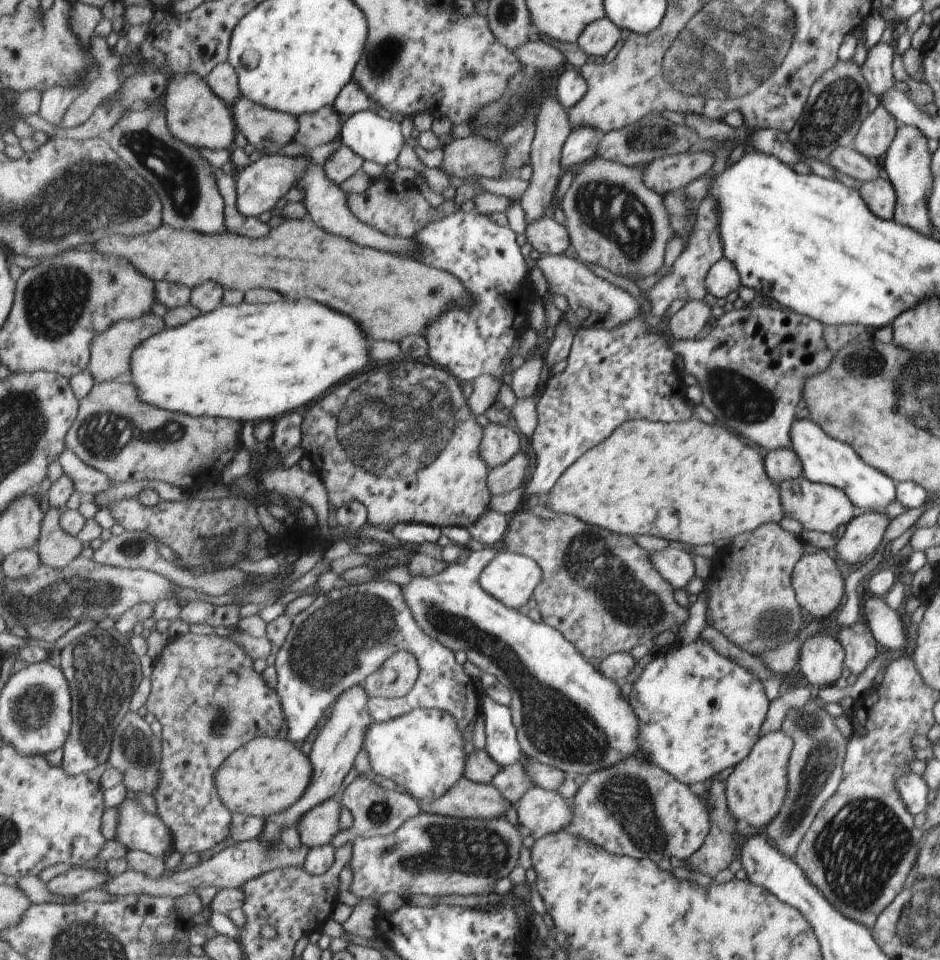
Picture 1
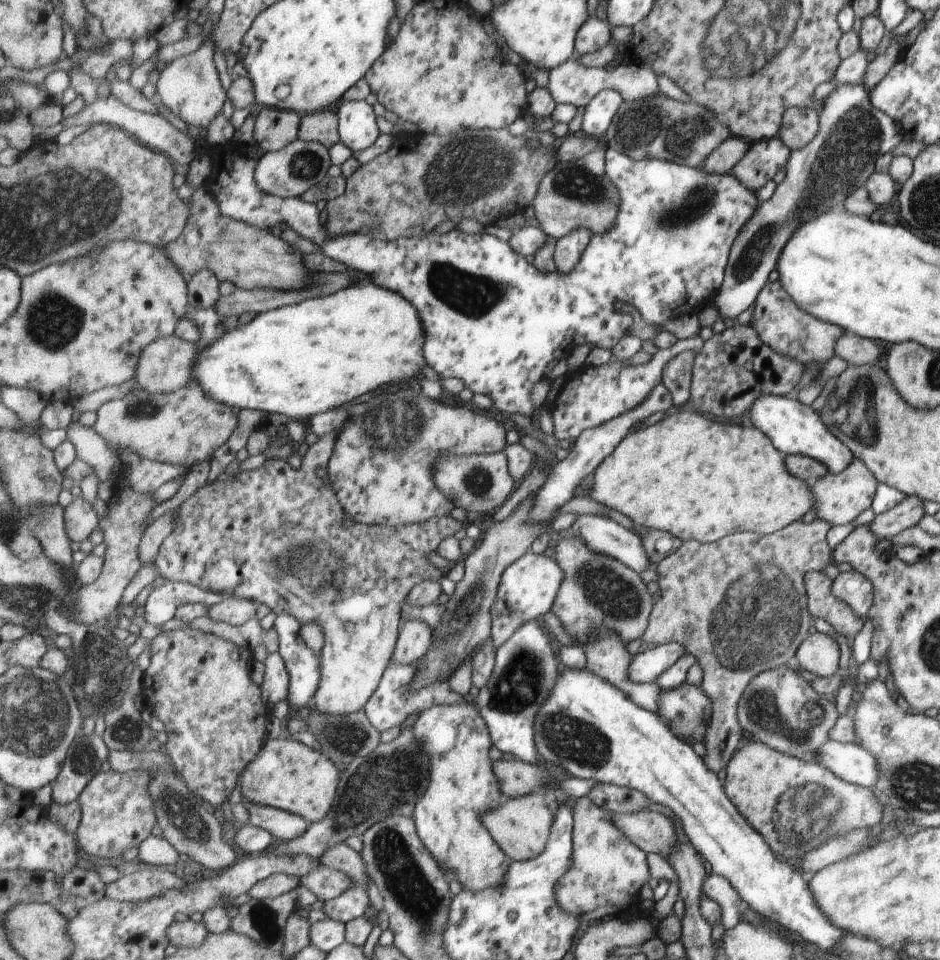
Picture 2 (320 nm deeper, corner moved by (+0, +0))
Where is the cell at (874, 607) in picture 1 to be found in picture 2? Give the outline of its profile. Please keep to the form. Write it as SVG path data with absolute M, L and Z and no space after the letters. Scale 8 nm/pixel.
M850 569L839 573L830 587L835 597L850 605L859 618L865 618L872 603L872 584L866 576Z

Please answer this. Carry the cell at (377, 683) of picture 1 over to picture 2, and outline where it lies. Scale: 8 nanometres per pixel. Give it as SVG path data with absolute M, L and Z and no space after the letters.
M419 619L403 621L392 665L417 664L418 660L422 659L429 650L432 631L427 621Z

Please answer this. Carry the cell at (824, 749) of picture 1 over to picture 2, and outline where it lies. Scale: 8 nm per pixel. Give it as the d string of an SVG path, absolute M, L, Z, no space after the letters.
M796 662L767 669L750 680L738 700L737 717L740 728L752 734L753 740L768 747L801 758L814 760L814 750L827 739L827 731L835 724L838 714L830 697L818 695L797 673Z

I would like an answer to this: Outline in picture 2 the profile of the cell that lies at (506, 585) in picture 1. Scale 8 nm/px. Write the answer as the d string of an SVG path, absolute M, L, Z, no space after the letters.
M530 550L507 568L498 588L498 599L492 608L494 626L491 637L494 638L496 652L508 642L520 624L534 621L550 610L563 584L563 573L556 560L542 553L533 554Z

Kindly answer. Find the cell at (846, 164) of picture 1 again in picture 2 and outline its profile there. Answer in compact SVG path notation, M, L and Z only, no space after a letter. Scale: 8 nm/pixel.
M786 108L782 116L781 130L778 137L789 149L802 147L816 133L818 120L816 110L811 108Z

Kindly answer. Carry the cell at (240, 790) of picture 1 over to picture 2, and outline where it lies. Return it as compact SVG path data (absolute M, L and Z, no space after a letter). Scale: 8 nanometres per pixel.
M290 737L267 739L257 758L248 764L241 776L241 794L247 801L295 813L312 824L331 812L342 773L334 760L307 744Z

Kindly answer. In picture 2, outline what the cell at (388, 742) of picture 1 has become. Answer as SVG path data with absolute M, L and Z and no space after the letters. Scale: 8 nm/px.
M461 701L452 705L435 705L425 709L419 714L413 726L418 739L424 749L429 753L431 761L431 788L427 790L427 796L423 796L419 808L415 808L415 816L419 836L423 844L435 857L435 860L452 873L458 882L462 884L463 891L478 893L486 889L498 889L507 878L511 862L508 861L506 852L499 846L490 830L484 823L484 817L490 812L502 806L508 798L502 791L500 780L494 773L494 762L491 756L486 755L493 748L494 742L490 726L483 718L478 705L471 701Z

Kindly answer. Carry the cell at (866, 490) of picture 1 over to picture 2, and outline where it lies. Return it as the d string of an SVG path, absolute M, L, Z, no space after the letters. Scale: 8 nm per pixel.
M767 393L757 396L747 412L753 427L766 434L779 452L784 455L803 455L826 465L827 472L841 472L852 460L853 453L844 445L822 420L821 414L797 399Z

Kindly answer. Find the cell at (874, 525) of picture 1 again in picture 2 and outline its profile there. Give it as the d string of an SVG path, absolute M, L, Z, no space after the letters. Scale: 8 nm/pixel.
M904 495L893 508L875 515L867 526L878 540L888 539L917 525L923 514L923 500L915 495Z

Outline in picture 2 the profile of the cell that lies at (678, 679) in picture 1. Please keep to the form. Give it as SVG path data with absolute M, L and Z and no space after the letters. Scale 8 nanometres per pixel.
M685 681L675 690L662 691L658 700L657 716L674 735L702 742L712 713L710 698L699 687Z

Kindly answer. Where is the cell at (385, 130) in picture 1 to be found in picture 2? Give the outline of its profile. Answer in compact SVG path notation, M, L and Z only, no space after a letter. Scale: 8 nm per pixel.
M365 101L342 103L338 110L341 142L353 150L365 150L379 138L379 126L373 105Z

